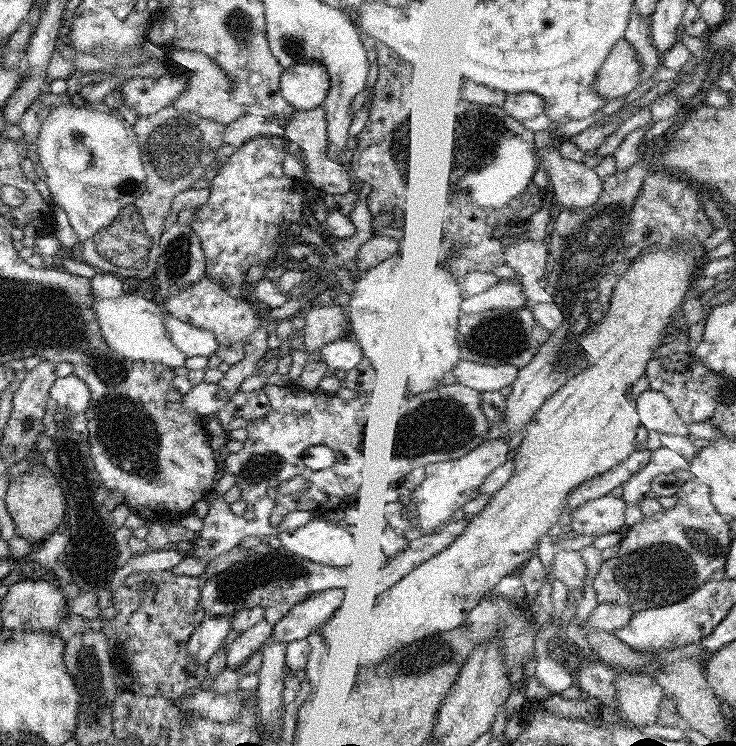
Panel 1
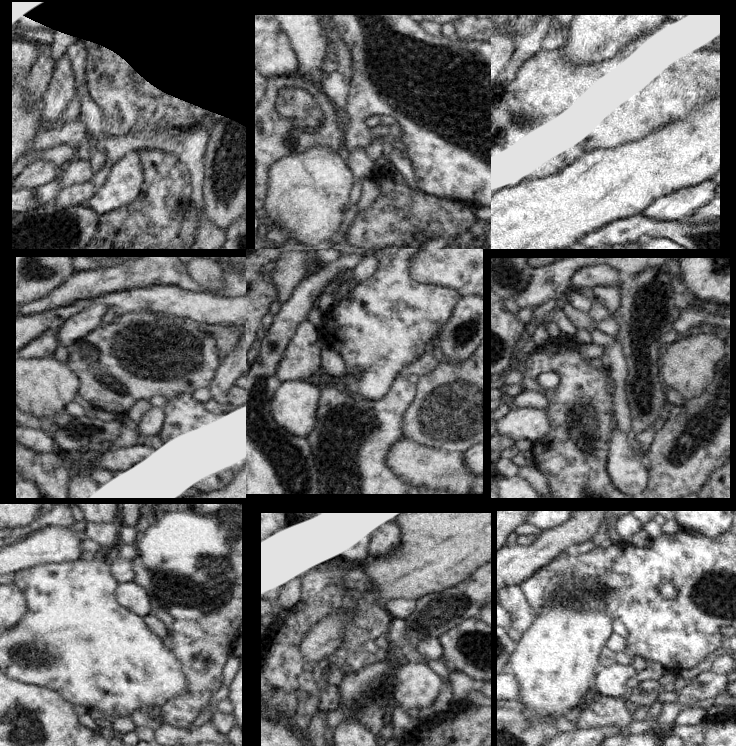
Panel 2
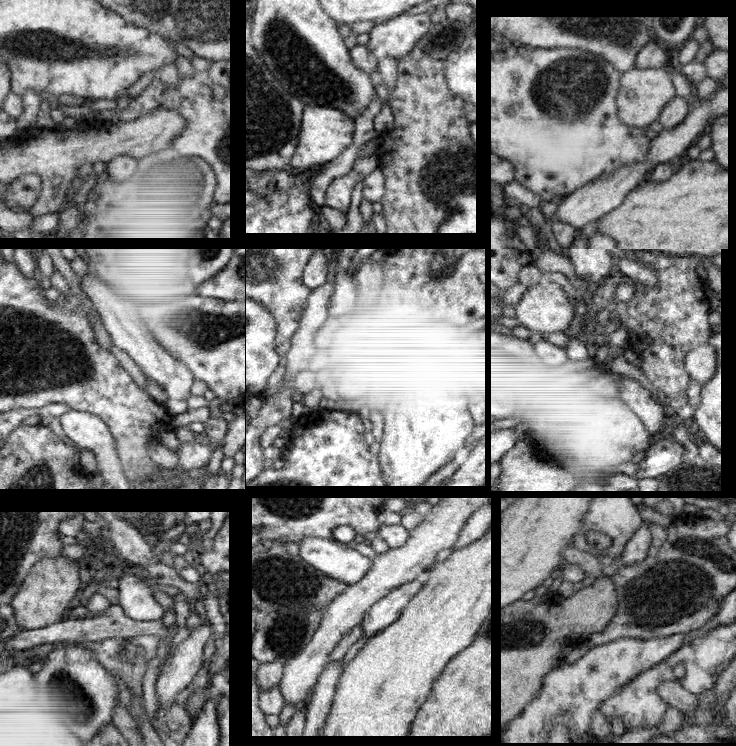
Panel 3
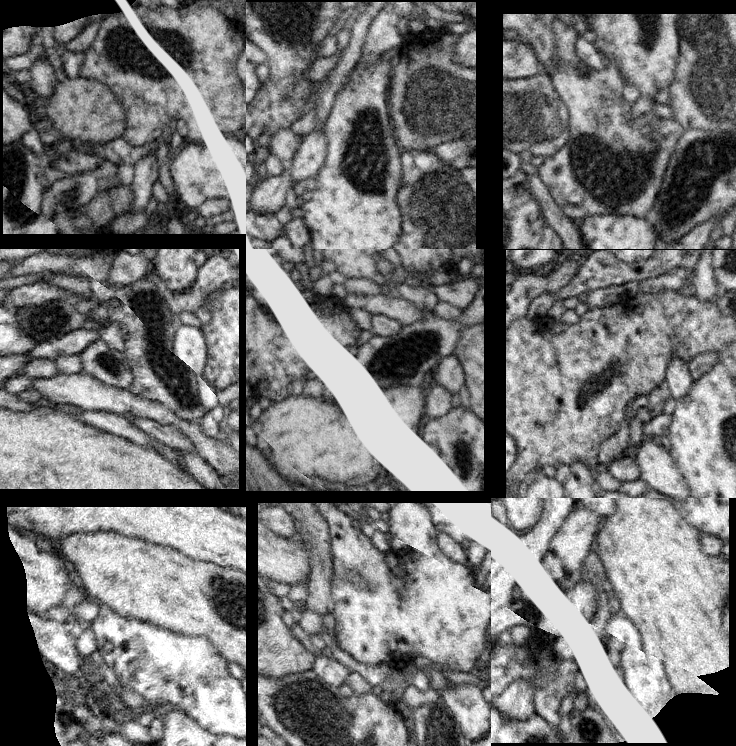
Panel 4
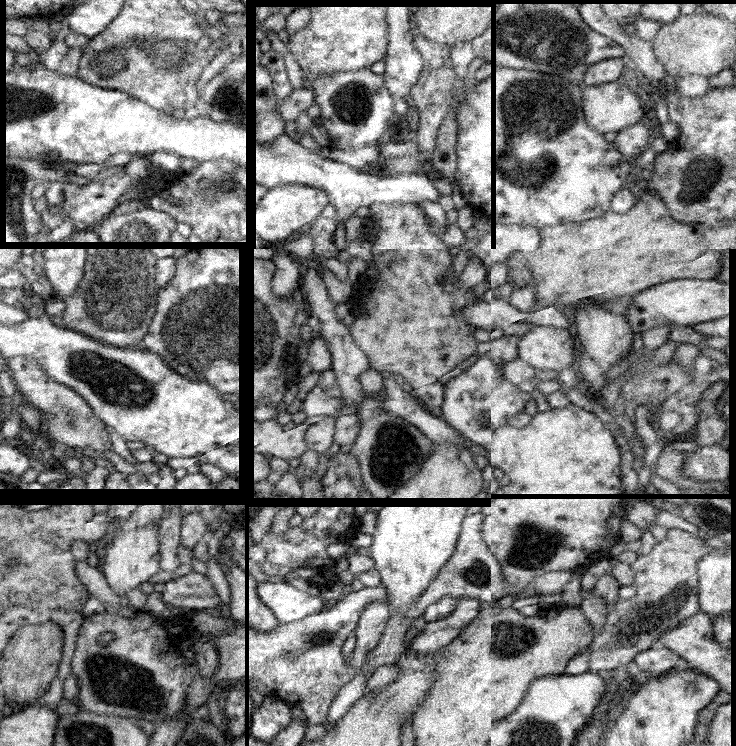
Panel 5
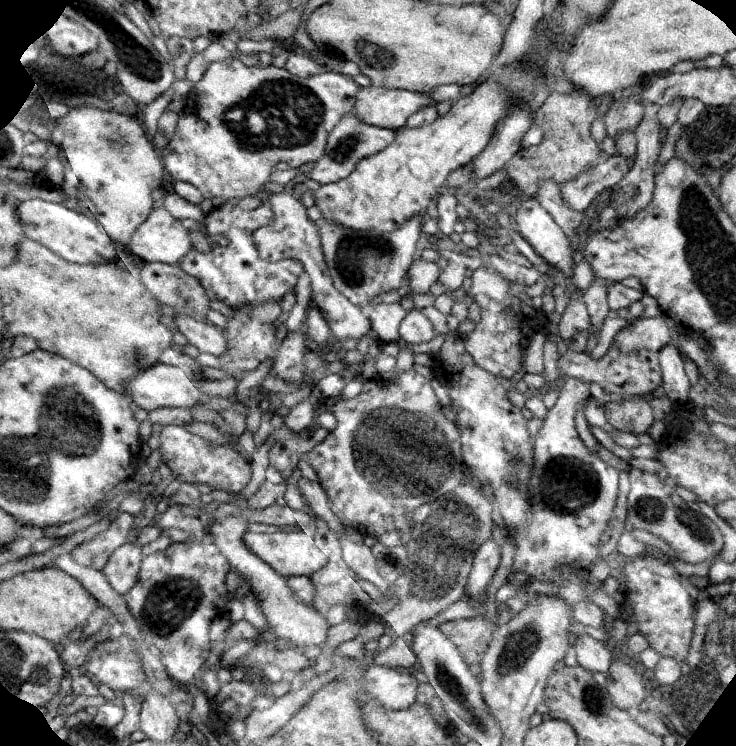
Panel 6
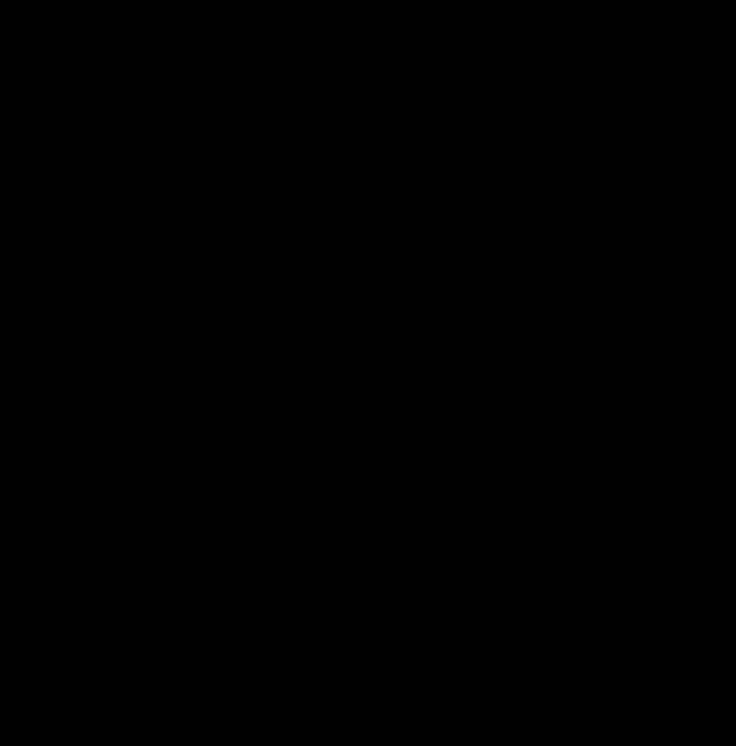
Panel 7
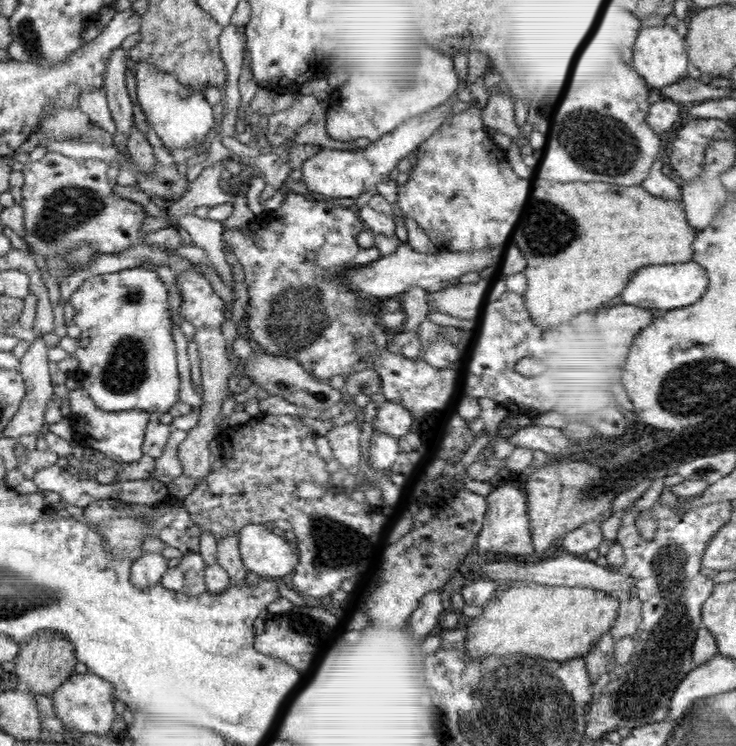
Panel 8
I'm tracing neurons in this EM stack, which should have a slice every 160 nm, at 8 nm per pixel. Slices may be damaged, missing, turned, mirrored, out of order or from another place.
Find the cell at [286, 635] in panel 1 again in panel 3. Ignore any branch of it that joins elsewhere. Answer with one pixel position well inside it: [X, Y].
[384, 613]

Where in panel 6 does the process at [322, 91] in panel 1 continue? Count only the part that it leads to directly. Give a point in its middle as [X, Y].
[300, 552]

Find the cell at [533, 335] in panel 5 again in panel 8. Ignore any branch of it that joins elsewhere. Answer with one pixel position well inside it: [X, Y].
[616, 326]

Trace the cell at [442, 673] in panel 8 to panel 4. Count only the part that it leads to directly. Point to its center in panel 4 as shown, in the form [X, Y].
[164, 667]

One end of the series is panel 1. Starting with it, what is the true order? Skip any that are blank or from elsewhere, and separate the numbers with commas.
1, 2, 3, 4, 5, 6, 8

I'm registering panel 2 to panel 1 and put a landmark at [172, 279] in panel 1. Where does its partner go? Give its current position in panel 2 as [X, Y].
[266, 62]

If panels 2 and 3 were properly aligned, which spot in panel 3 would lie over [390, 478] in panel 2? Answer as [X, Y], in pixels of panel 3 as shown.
[206, 104]

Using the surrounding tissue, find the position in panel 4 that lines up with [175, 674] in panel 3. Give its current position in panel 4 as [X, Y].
[74, 288]

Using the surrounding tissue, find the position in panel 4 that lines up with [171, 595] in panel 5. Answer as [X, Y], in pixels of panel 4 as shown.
[168, 227]

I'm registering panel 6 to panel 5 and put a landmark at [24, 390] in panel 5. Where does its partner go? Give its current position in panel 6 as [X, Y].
[590, 526]

